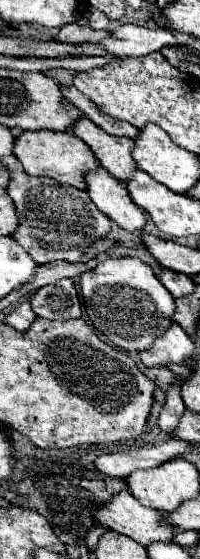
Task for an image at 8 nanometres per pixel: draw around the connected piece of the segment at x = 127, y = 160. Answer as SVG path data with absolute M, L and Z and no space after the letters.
M88 118L78 120L74 124L72 132L92 148L100 166L106 168L116 180L126 182L130 178L130 174L134 174L138 170L138 166L134 164L132 156L130 156L130 152L134 148L134 142L130 138L114 138L114 136L106 134L102 128L98 128Z

